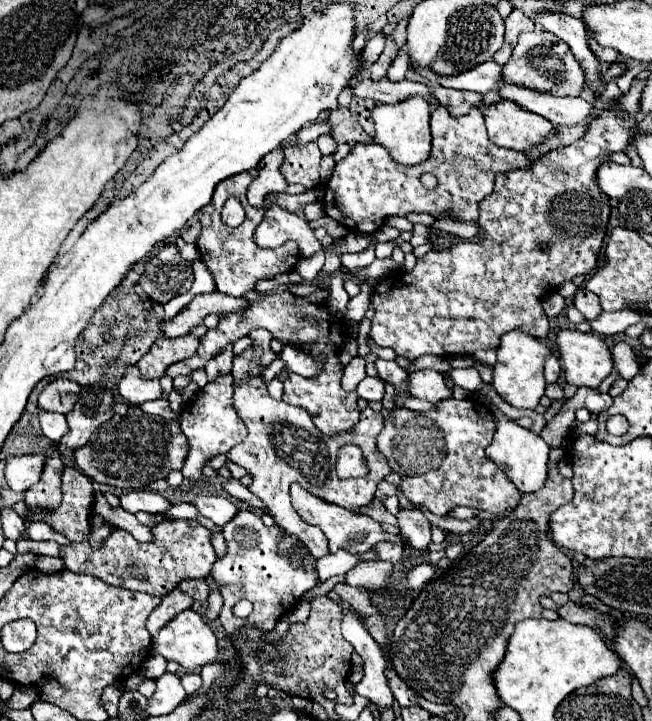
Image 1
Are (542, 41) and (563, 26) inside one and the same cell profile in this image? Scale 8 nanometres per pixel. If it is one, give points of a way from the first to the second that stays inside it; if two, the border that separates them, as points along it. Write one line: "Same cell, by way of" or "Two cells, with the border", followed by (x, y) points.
Two cells, with the border (539, 27), (547, 32), (556, 34), (563, 42), (569, 45), (575, 58), (584, 68), (586, 84)

